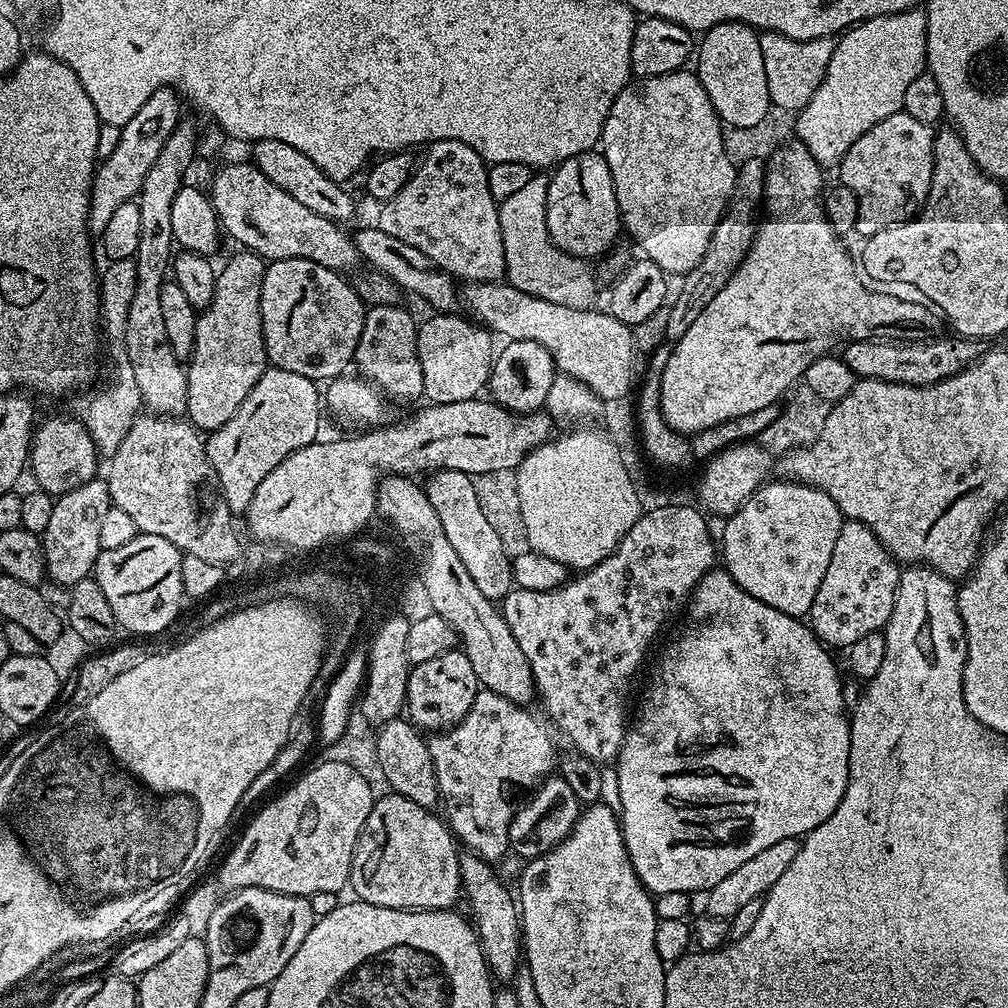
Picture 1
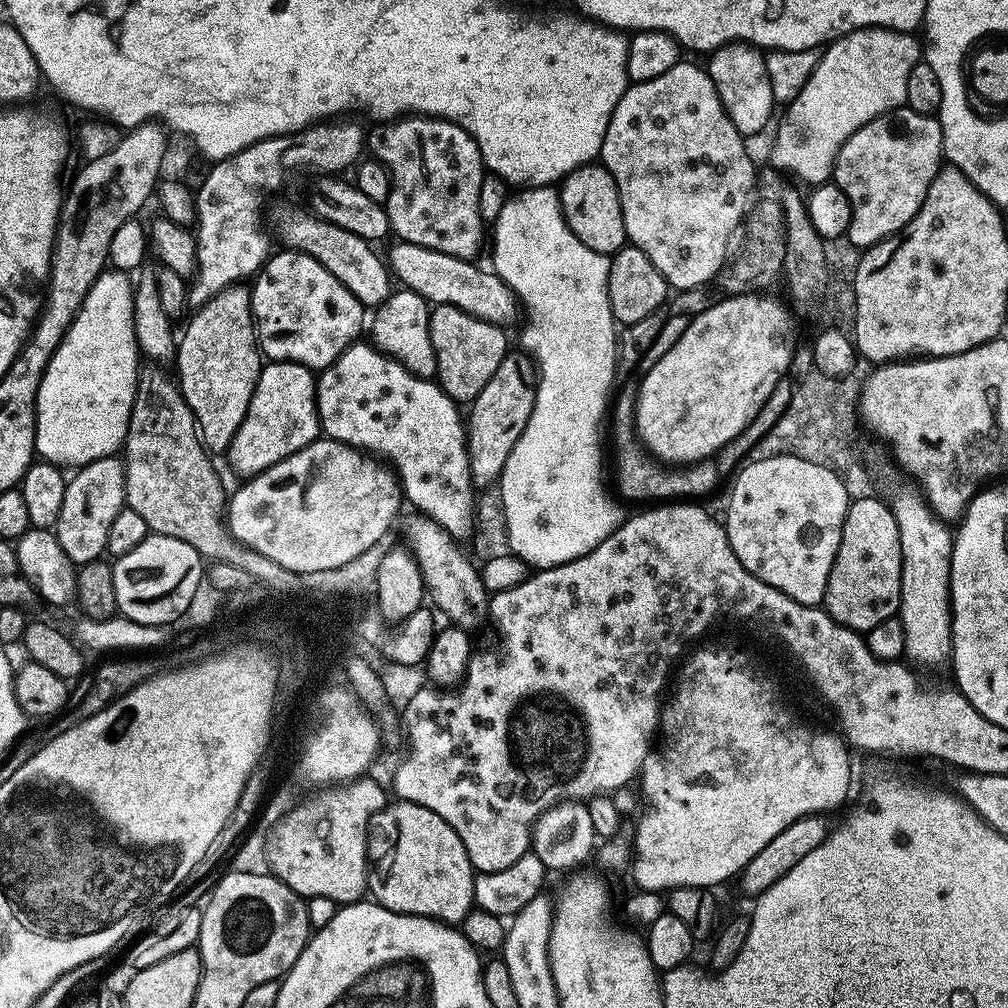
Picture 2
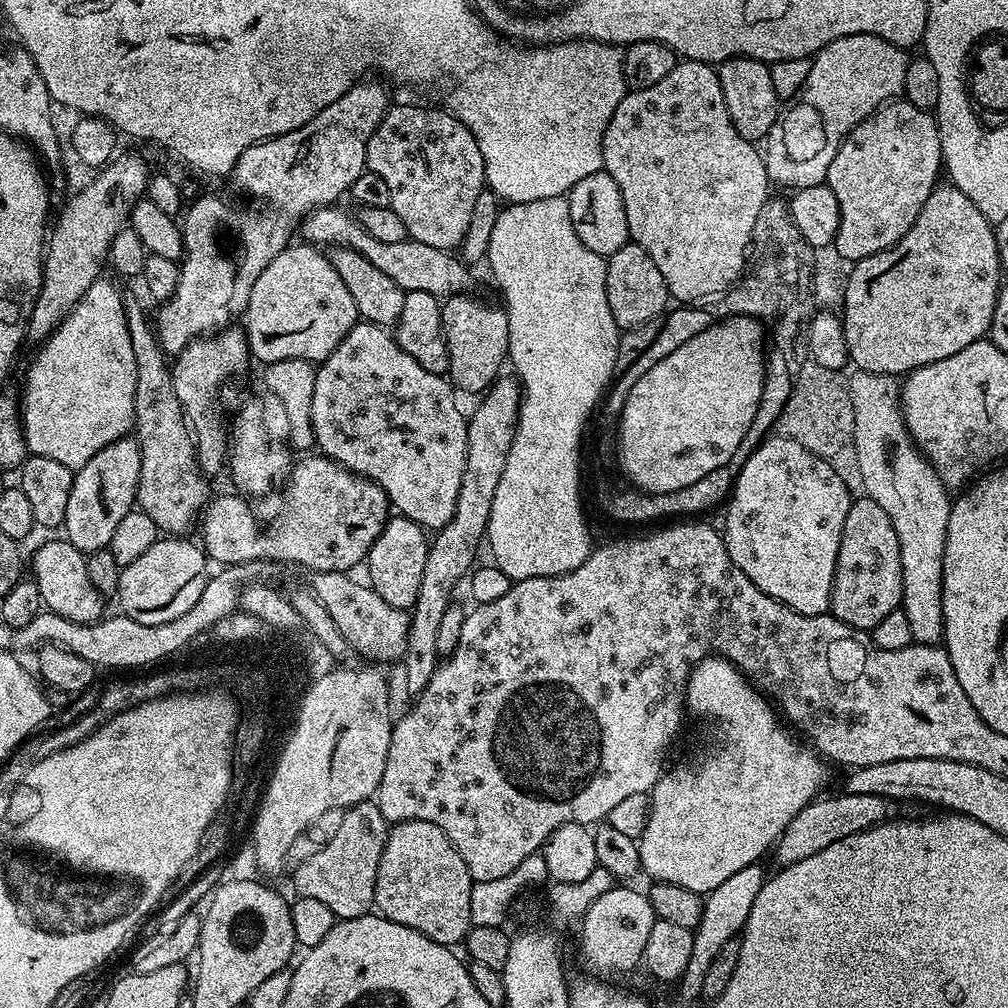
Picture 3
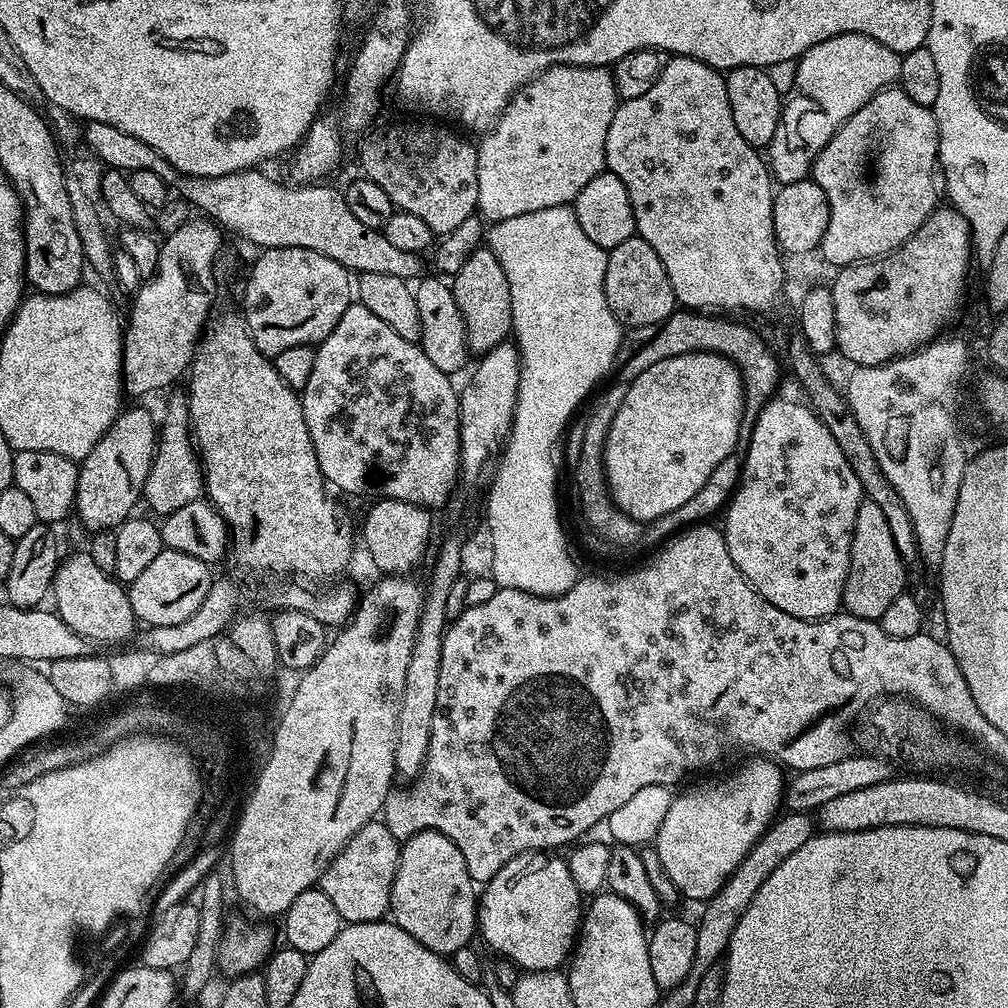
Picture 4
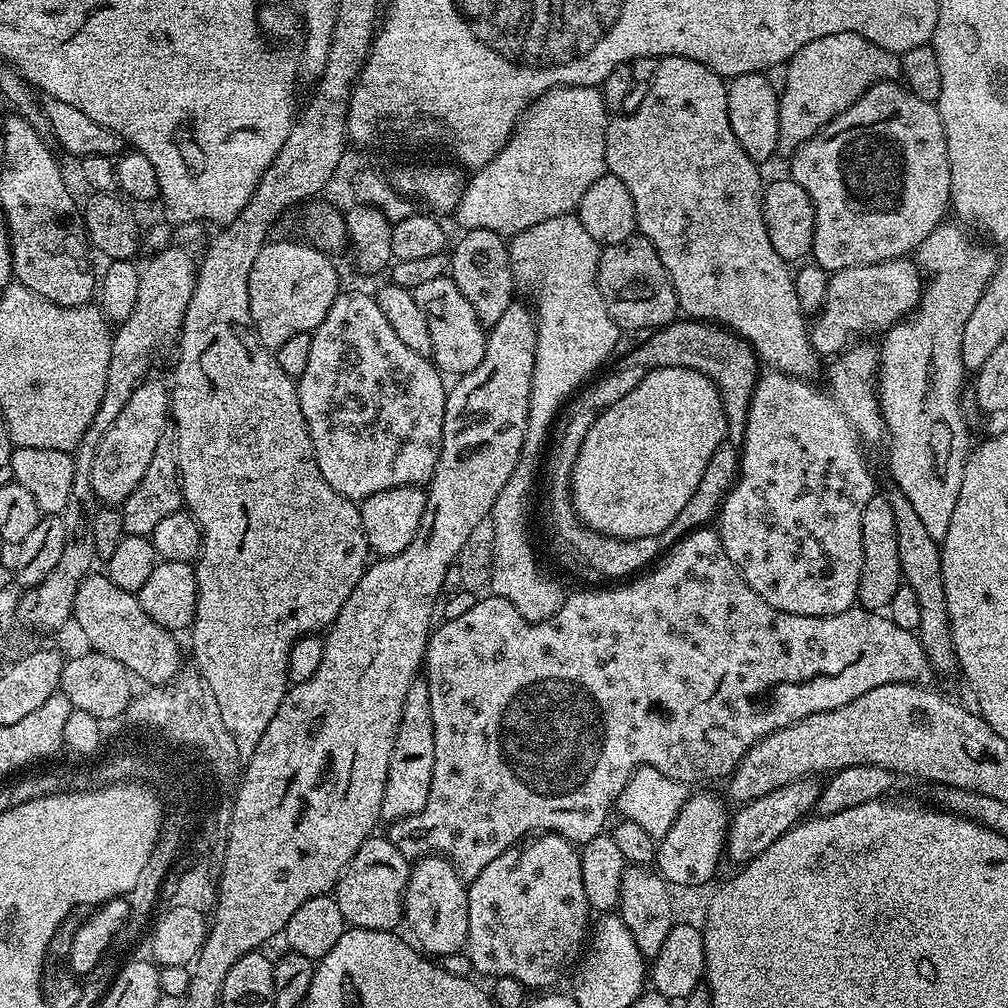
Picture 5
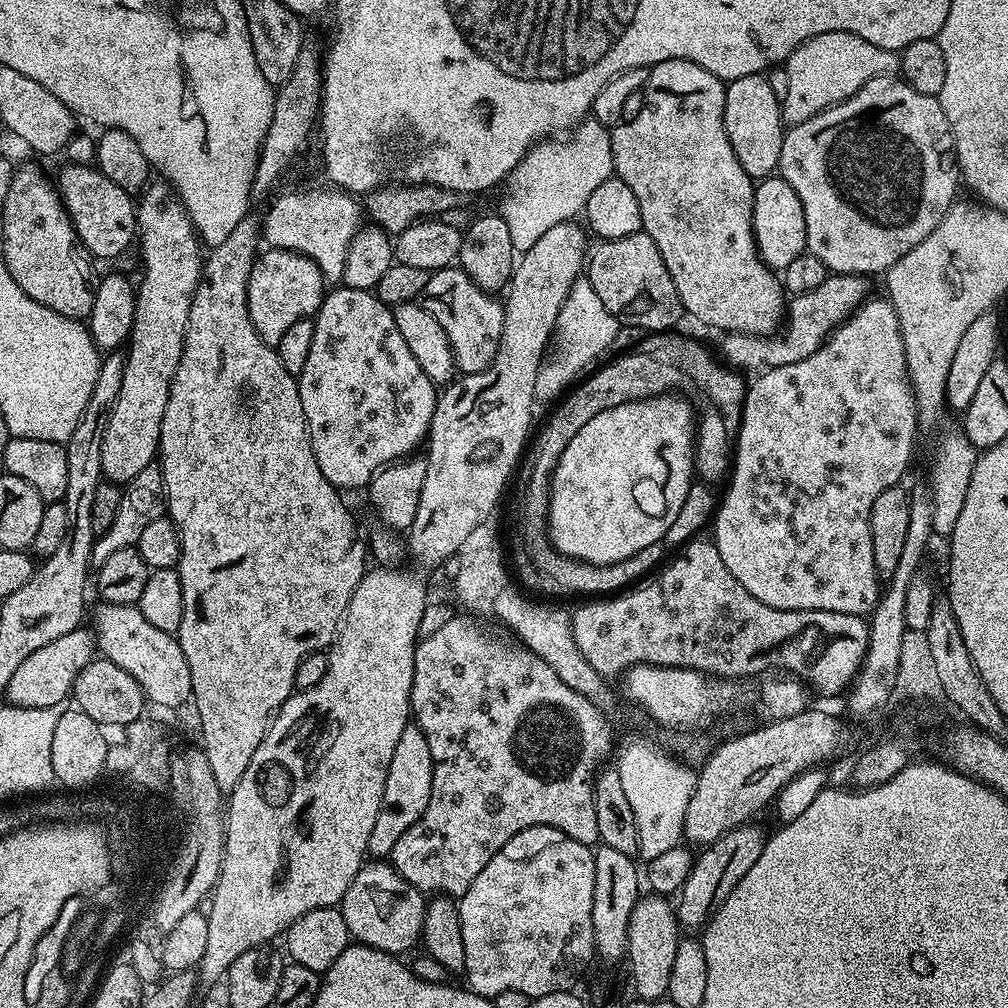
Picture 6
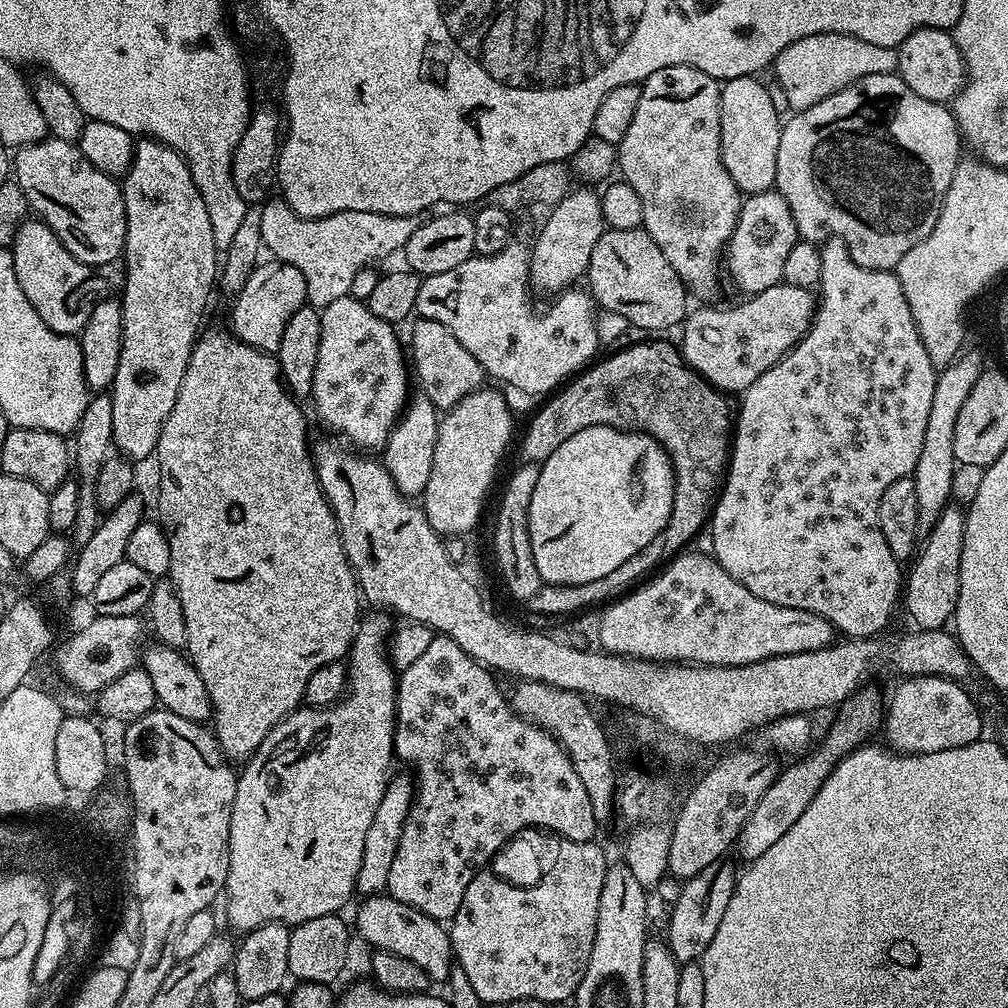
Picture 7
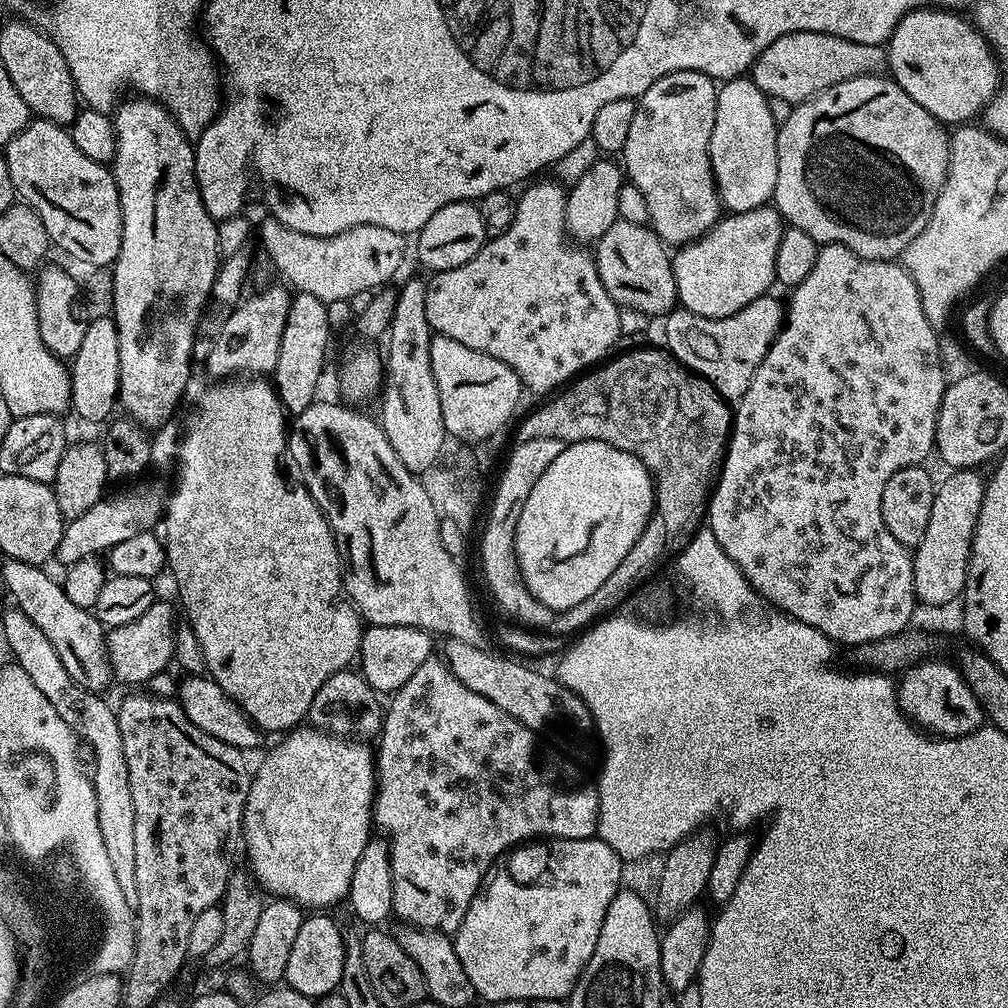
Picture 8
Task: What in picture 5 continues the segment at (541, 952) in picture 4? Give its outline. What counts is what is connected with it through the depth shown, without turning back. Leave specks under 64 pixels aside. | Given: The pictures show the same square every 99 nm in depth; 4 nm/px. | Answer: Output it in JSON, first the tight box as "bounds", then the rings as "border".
{"bounds":[466,835,590,990],"border":[[[537,835],[498,854],[467,889],[466,955],[477,973],[516,979],[528,990],[555,989],[555,984],[569,975],[590,928],[577,845],[560,836]]]}

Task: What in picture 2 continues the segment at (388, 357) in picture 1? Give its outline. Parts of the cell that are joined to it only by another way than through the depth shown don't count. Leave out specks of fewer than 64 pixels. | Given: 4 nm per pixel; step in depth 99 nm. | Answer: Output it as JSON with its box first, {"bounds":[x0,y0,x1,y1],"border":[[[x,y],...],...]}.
{"bounds":[370,287,436,380],"border":[[[401,287],[380,303],[374,312],[376,317],[373,320],[371,317],[370,320],[371,343],[385,356],[401,364],[406,371],[413,372],[423,380],[433,379],[436,374],[436,359],[428,330],[429,311],[430,305],[427,300],[423,300],[419,294],[411,292],[409,288]]]}

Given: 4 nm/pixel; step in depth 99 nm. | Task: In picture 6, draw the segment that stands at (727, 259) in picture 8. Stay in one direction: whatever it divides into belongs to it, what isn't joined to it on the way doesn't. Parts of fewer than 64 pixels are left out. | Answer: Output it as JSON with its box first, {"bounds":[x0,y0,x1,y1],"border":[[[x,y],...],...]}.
{"bounds":[752,174,808,270],"border":[[[778,174],[764,177],[755,185],[752,229],[756,239],[756,251],[765,264],[773,270],[782,270],[798,258],[808,247],[806,242],[806,214],[802,211],[802,201],[794,194],[794,186]]]}

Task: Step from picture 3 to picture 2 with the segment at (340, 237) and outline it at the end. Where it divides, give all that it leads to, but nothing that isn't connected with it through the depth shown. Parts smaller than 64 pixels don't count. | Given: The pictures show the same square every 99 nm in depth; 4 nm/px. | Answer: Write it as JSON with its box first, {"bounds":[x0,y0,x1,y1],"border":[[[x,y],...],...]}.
{"bounds":[386,242,518,326],"border":[[[396,242],[396,245],[386,252],[386,263],[391,275],[403,287],[419,294],[429,305],[449,304],[476,320],[501,326],[508,326],[512,320],[512,307],[517,307],[518,304],[516,293],[495,271],[487,267],[479,268],[472,260],[442,254],[438,250],[430,250],[417,244]]]}

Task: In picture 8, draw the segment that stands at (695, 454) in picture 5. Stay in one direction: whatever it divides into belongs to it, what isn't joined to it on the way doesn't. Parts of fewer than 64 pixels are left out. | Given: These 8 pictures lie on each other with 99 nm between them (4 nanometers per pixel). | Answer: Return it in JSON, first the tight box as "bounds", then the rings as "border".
{"bounds":[516,440,656,614],"border":[[[574,440],[565,443],[562,454],[558,454],[558,458],[554,458],[554,462],[550,462],[550,466],[546,466],[542,478],[538,478],[538,482],[534,482],[534,490],[530,490],[530,498],[526,498],[526,506],[522,506],[522,514],[518,518],[516,560],[520,563],[520,574],[524,585],[530,590],[533,598],[542,602],[542,606],[546,606],[551,612],[559,614],[570,610],[570,606],[578,606],[578,602],[582,602],[582,598],[590,598],[590,594],[594,594],[594,590],[597,590],[598,586],[601,586],[602,582],[606,582],[606,578],[614,573],[618,562],[622,562],[622,558],[626,558],[626,554],[630,554],[630,546],[634,546],[634,542],[638,542],[642,530],[649,527],[655,507],[656,488],[652,484],[652,475],[634,454],[618,450],[614,445],[601,440]]]}

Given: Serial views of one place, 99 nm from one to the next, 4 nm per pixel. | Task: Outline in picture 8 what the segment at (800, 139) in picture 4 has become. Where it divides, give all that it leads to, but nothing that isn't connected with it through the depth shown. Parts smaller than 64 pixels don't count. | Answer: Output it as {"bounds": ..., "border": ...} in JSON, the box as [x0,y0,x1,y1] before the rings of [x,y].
{"bounds":[750,32,888,106],"border":[[[795,32],[778,38],[778,42],[770,42],[766,50],[755,60],[750,69],[750,78],[759,86],[764,95],[774,98],[786,98],[793,106],[804,103],[819,92],[825,92],[830,86],[838,86],[838,82],[846,82],[859,76],[878,76],[887,69],[888,54],[879,44],[863,44],[850,42],[846,38],[838,38],[834,34],[821,32]]]}

